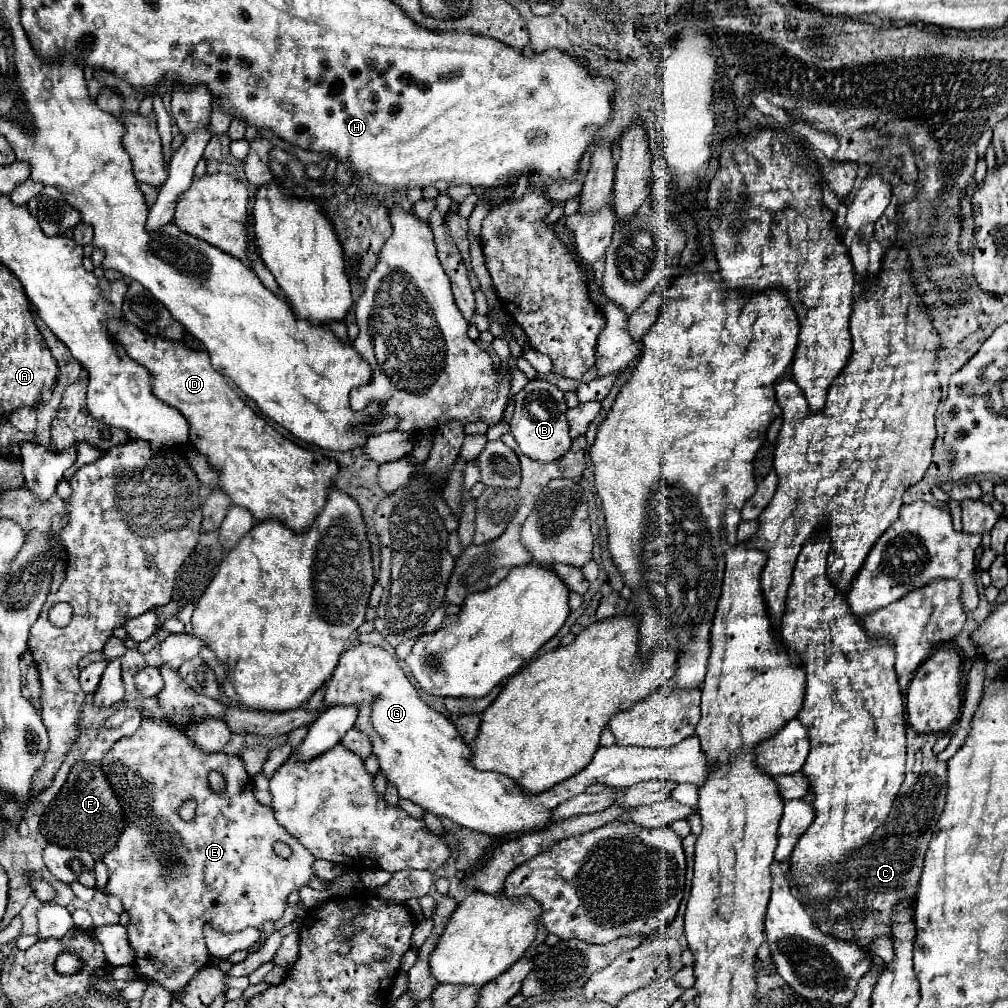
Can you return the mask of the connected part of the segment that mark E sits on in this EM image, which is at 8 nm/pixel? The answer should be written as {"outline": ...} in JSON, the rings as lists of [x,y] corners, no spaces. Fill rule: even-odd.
{"outline":[[[153,717],[143,719],[135,735],[119,739],[119,743],[103,755],[101,769],[125,815],[125,829],[119,835],[117,845],[103,857],[109,873],[105,893],[117,895],[131,917],[127,923],[127,935],[129,945],[135,951],[133,969],[137,977],[159,983],[173,997],[179,997],[195,973],[209,965],[211,955],[203,937],[203,925],[207,921],[211,921],[211,927],[221,933],[263,927],[265,921],[277,923],[287,909],[289,893],[309,885],[311,879],[319,879],[323,887],[331,887],[333,881],[315,875],[315,857],[299,845],[293,835],[287,835],[273,817],[271,807],[257,803],[253,795],[253,779],[247,775],[243,759],[237,759],[237,755],[207,755],[193,747],[185,733],[177,731],[165,719]],[[209,771],[219,771],[223,775],[223,791],[217,793],[209,787]],[[189,799],[197,803],[197,813],[191,821],[183,821],[177,811]],[[275,841],[285,841],[293,849],[293,855],[289,859],[277,857],[273,851]]]}

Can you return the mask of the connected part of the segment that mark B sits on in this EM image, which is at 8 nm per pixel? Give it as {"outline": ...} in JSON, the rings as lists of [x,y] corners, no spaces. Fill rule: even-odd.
{"outline":[[[543,379],[529,381],[517,395],[515,395],[515,415],[509,423],[511,435],[515,437],[519,449],[539,463],[551,463],[561,459],[569,447],[569,425],[567,425],[567,403],[563,399],[563,391],[559,391],[555,385]]]}

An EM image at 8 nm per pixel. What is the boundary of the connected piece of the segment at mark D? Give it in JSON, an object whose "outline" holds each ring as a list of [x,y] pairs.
{"outline":[[[109,321],[107,327],[109,327],[109,333],[125,347],[127,355],[151,371],[153,393],[163,403],[175,407],[187,419],[195,447],[207,457],[207,461],[213,467],[217,467],[221,471],[221,481],[219,481],[221,489],[229,495],[229,499],[235,505],[249,509],[257,521],[277,519],[277,521],[285,523],[289,529],[295,529],[295,533],[303,533],[313,525],[317,515],[323,511],[323,507],[327,503],[327,495],[335,487],[335,479],[339,475],[339,465],[333,459],[291,443],[281,433],[277,433],[271,425],[267,425],[229,387],[225,377],[219,375],[211,367],[207,351],[195,351],[195,349],[185,347],[183,343],[149,337],[141,329],[131,327],[127,321]]]}

